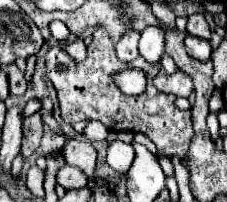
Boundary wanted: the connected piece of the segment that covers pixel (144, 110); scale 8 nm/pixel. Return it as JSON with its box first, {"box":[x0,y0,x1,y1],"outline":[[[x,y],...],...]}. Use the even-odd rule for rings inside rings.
{"box":[46,27,192,157],"outline":[[[96,27],[92,33],[92,43],[88,45],[88,57],[84,63],[72,61],[66,51],[54,47],[46,53],[46,69],[48,79],[52,81],[54,89],[58,91],[60,101],[60,113],[66,123],[76,123],[82,119],[98,119],[102,121],[110,131],[134,131],[144,133],[156,147],[158,155],[166,157],[186,157],[190,139],[192,139],[192,123],[190,113],[184,113],[176,109],[174,95],[160,93],[150,81],[160,71],[160,65],[144,63],[142,57],[132,61],[130,65],[124,65],[118,61],[114,53],[114,43],[110,41],[104,27]],[[122,67],[130,69],[142,69],[148,77],[148,87],[140,95],[126,95],[120,91],[120,87],[114,83],[114,73],[120,73]]]}

